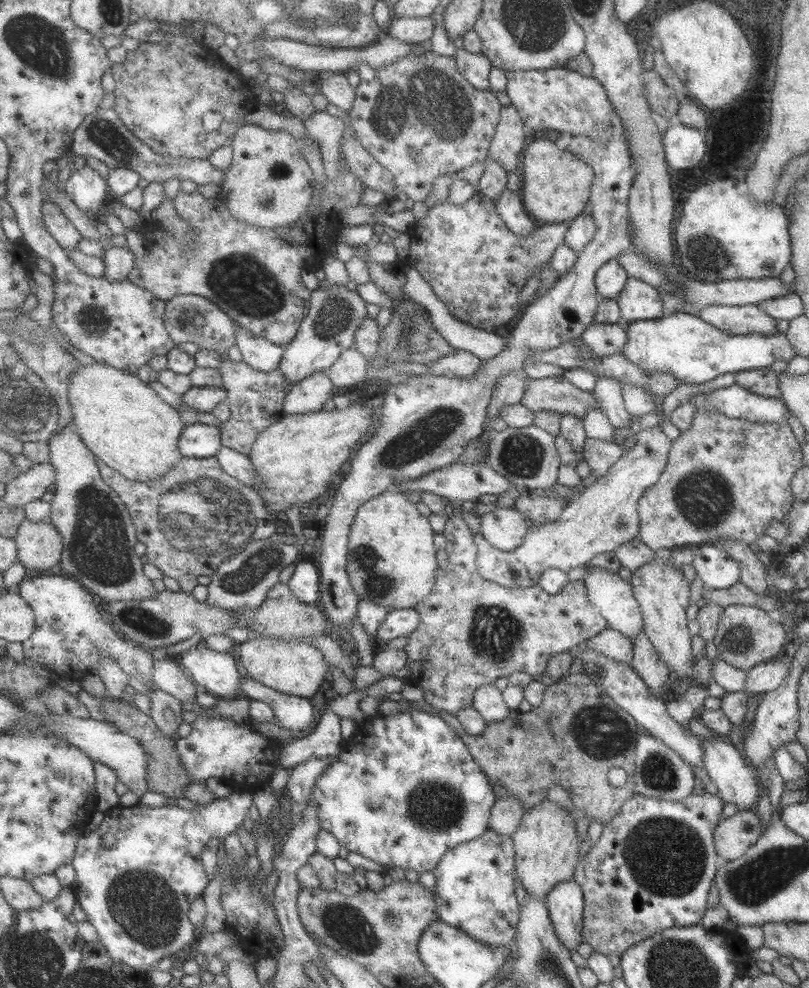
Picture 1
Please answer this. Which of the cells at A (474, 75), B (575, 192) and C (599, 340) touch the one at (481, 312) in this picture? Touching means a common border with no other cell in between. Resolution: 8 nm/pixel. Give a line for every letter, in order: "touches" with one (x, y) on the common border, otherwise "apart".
A: apart
B: touches (558, 221)
C: apart

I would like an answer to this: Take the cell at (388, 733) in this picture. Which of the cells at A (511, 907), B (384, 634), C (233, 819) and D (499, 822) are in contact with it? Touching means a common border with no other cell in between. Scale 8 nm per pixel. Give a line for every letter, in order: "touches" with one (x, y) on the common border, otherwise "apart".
A: touches (456, 845)
B: apart
C: apart
D: touches (489, 813)

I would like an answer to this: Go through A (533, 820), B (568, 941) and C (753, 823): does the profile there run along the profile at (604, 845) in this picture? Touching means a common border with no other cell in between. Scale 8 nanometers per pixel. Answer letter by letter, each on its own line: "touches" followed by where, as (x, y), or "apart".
A: touches (574, 868)
B: touches (581, 908)
C: touches (713, 842)

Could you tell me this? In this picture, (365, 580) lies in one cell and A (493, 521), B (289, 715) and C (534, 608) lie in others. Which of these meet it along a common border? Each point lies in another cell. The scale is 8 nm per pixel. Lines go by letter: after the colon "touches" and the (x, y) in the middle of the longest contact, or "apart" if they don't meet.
A: apart
B: apart
C: touches (429, 590)

